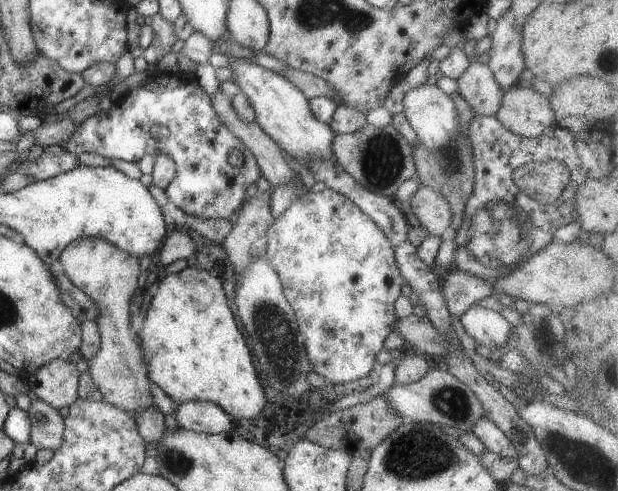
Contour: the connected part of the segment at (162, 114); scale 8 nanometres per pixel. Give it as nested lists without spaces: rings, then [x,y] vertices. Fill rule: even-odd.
[[[186,72],[150,74],[144,83],[124,93],[118,101],[112,102],[107,111],[96,111],[82,122],[74,122],[74,131],[70,133],[70,137],[58,145],[64,152],[76,156],[87,152],[109,160],[114,158],[135,163],[145,154],[163,154],[170,157],[175,164],[176,176],[172,184],[165,188],[168,201],[180,211],[202,219],[233,218],[238,207],[246,199],[246,187],[254,181],[257,182],[261,175],[254,155],[246,149],[244,143],[240,143],[240,139],[226,129],[224,123],[221,123],[220,117],[212,109],[210,97],[199,87],[195,75]],[[232,147],[236,147],[244,158],[242,165],[238,167],[232,167],[226,161],[228,149]]]

